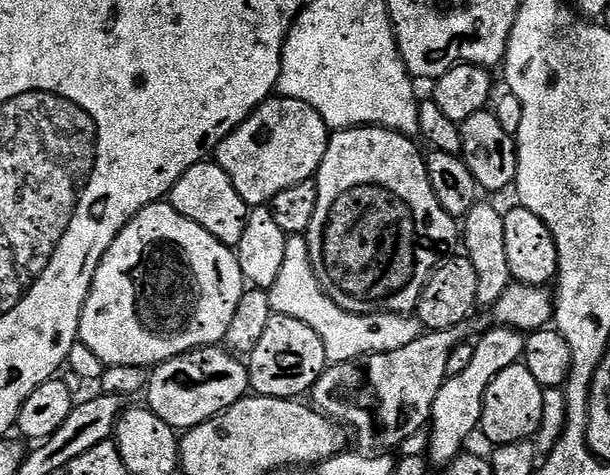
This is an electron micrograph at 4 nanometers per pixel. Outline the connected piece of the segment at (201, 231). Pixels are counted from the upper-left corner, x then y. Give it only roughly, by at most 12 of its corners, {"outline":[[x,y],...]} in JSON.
{"outline":[[171,201],[94,272],[79,341],[155,368],[223,343],[235,249]]}

